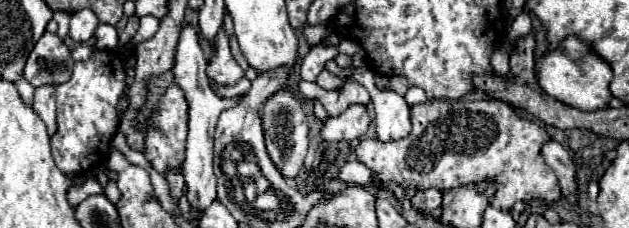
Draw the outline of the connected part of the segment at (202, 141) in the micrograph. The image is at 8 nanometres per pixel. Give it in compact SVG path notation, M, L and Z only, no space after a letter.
M186 26L180 32L178 48L176 48L176 64L174 64L174 82L184 90L188 100L188 144L186 144L186 162L182 166L182 174L188 186L188 202L190 208L206 210L216 200L217 180L213 170L214 133L218 118L222 111L232 106L238 98L224 100L218 98L210 87L206 74L207 61L204 60L202 48L198 44L198 32L194 26Z

